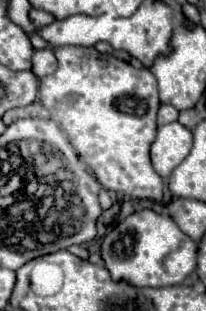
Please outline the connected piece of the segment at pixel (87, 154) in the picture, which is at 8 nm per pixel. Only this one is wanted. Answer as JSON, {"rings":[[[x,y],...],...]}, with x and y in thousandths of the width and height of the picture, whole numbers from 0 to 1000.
{"rings":[[[282,148],[282,225],[233,251],[194,251],[184,328],[243,360],[243,379],[291,405],[388,514],[447,547],[476,585],[544,617],[592,611],[621,637],[748,643],[748,617],[786,617],[796,572],[757,559],[728,521],[728,469],[757,444],[757,360],[777,341],[757,251],[709,219],[631,225],[641,212],[544,174],[485,174],[466,154]]]}

